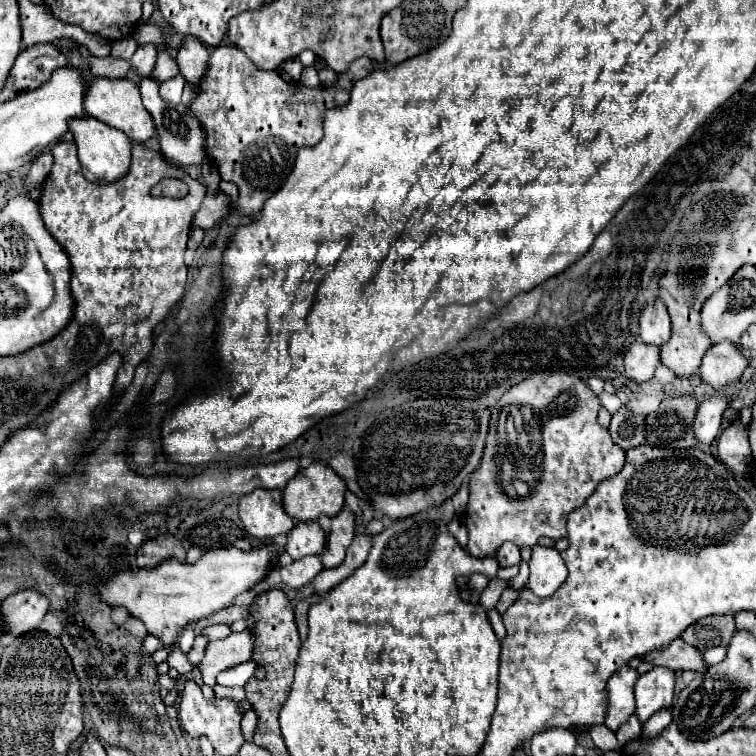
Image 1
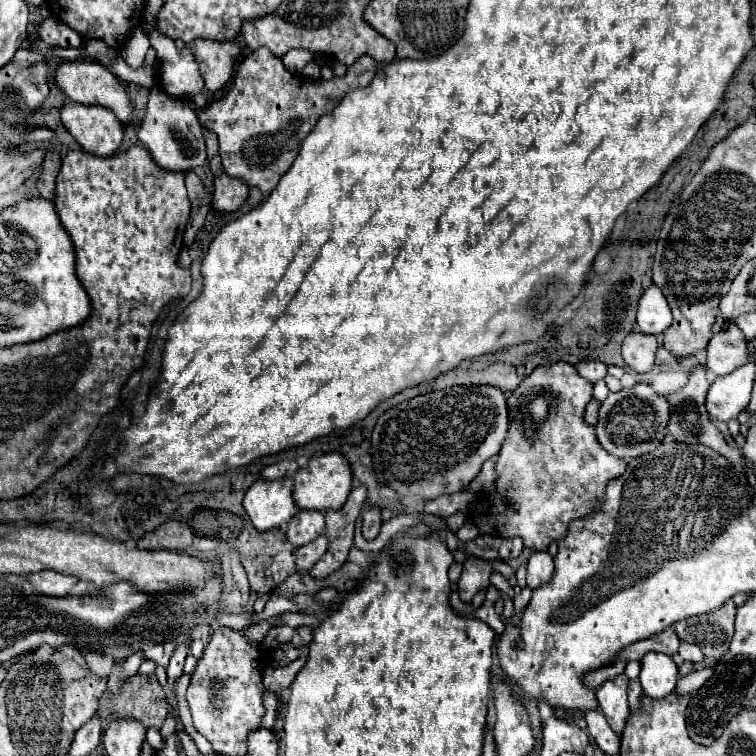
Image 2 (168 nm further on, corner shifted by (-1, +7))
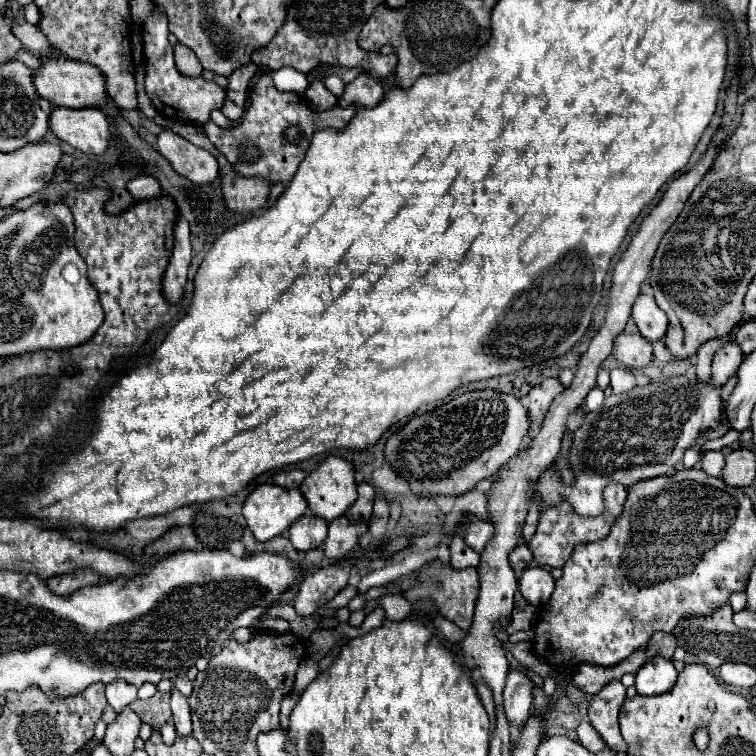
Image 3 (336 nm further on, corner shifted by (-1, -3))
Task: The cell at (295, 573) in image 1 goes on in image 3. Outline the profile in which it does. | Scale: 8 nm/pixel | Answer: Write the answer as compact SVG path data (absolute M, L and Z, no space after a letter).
M339 516L329 524L329 536L323 542L323 554L327 560L341 560L357 546L359 538L367 532L365 524L351 524L345 516Z

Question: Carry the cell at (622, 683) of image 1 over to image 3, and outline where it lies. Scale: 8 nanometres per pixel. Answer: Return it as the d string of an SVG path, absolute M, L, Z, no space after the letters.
M615 680L607 684L599 694L595 694L589 706L589 720L593 722L593 728L601 734L601 738L613 752L627 750L627 744L621 738L617 722L619 708L623 702L625 702L625 686Z

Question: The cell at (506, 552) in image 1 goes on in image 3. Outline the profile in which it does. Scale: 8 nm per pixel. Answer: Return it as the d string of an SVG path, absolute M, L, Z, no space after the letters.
M525 544L515 546L515 548L513 548L513 552L509 554L509 564L511 564L511 568L513 568L517 574L519 574L519 572L523 572L531 560L533 560L531 550L529 550Z

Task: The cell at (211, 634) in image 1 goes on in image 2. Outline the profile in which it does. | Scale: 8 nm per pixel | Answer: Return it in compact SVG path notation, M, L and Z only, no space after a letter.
M271 597L265 605L265 608L260 613L253 613L253 619L257 622L261 620L268 619L272 616L280 615L280 613L291 612L291 613L301 613L300 608L297 604L288 598L285 597Z

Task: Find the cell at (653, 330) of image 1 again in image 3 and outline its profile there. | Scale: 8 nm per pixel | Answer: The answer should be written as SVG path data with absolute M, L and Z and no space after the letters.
M639 294L639 298L633 304L631 316L633 316L641 336L651 342L661 340L669 328L667 314L655 304L653 296L647 296L647 294Z

